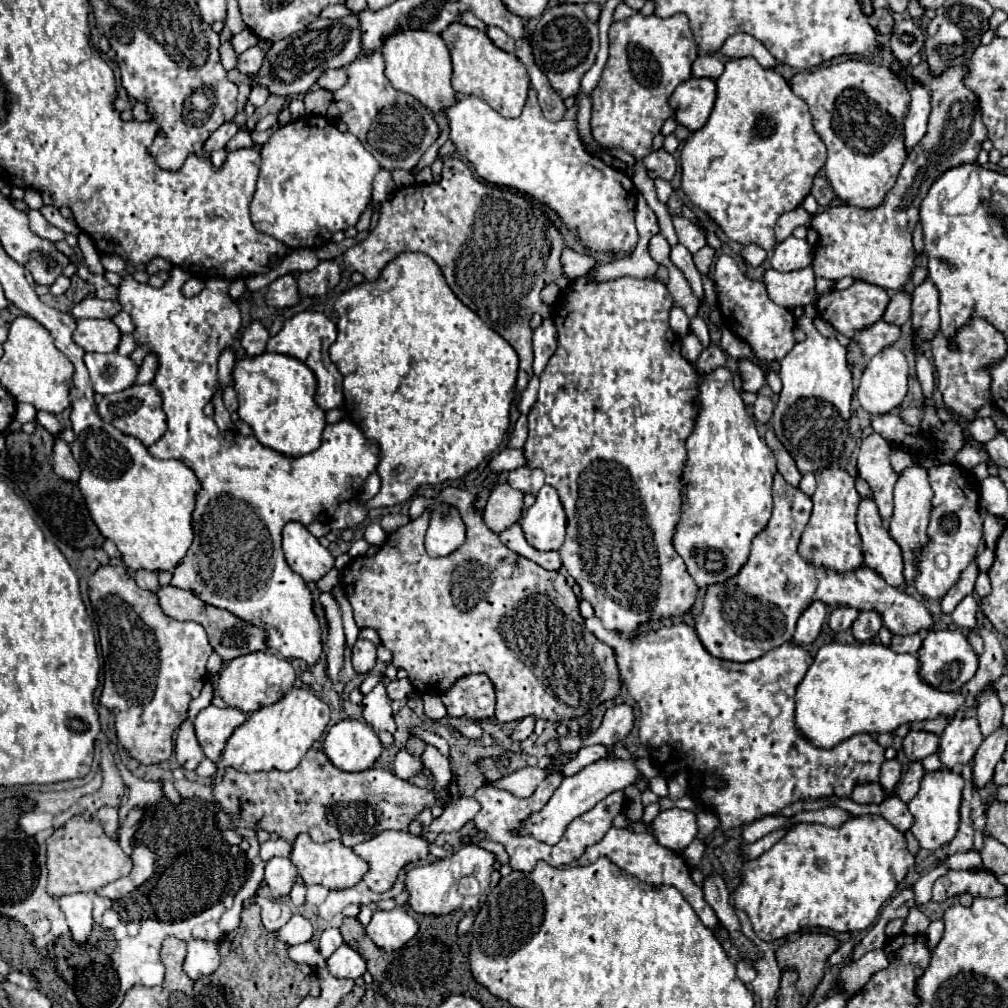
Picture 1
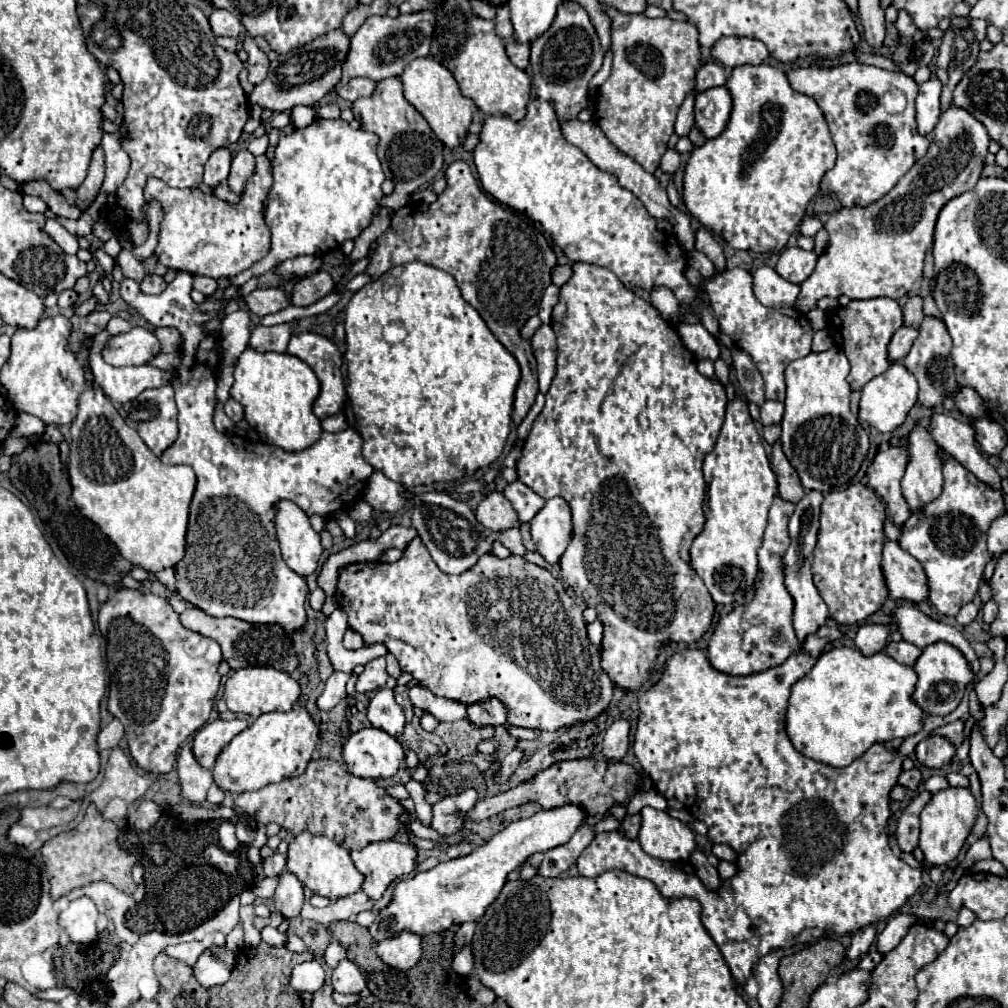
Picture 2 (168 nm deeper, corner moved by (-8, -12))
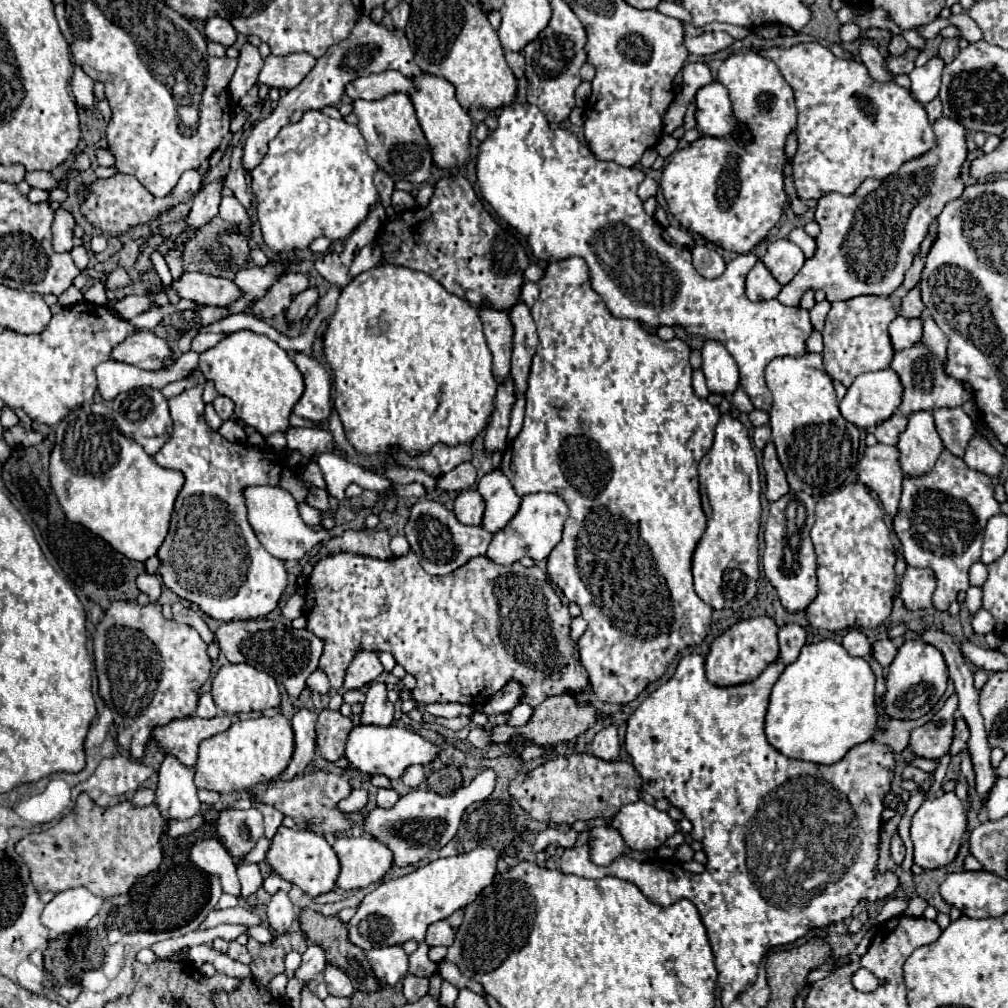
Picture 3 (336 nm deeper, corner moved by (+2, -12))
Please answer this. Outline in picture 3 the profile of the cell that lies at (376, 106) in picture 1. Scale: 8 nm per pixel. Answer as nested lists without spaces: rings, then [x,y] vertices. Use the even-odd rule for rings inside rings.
[[[404,92],[388,94],[380,100],[354,100],[354,114],[358,118],[358,128],[368,142],[370,158],[394,180],[408,180],[412,184],[422,184],[430,178],[432,154],[426,136],[414,114],[410,96]]]

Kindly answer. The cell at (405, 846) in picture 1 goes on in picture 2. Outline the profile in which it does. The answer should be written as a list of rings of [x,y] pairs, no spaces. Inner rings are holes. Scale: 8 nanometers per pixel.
[[[396,840],[372,842],[358,852],[352,850],[350,856],[354,866],[364,874],[362,892],[372,900],[378,900],[394,878],[410,874],[416,866],[414,846]]]

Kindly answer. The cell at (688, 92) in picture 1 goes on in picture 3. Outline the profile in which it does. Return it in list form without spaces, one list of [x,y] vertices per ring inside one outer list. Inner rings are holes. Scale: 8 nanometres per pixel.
[[[712,82],[696,92],[696,122],[704,136],[728,136],[736,132],[736,120],[728,90],[720,82]]]

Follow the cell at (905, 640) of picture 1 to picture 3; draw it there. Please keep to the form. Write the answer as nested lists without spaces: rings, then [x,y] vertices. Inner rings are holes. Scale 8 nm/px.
[[[886,638],[886,640],[874,642],[874,656],[876,656],[876,660],[880,662],[882,668],[888,668],[896,654],[898,654],[898,648],[892,644],[892,640]]]

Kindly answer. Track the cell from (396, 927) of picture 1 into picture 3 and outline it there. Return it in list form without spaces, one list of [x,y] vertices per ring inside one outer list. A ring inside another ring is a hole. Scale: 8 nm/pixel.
[[[382,946],[366,952],[366,958],[376,974],[376,978],[384,984],[394,986],[408,974],[408,954],[402,946]]]

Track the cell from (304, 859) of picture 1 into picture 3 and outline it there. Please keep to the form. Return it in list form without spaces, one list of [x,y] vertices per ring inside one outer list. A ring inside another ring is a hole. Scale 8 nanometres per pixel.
[[[280,826],[276,836],[272,838],[266,858],[278,876],[282,876],[284,880],[288,880],[294,886],[300,886],[310,896],[318,896],[318,894],[336,890],[336,880],[338,880],[338,872],[340,872],[338,856],[332,850],[332,846],[314,832],[300,832],[300,830],[290,830],[290,828]]]

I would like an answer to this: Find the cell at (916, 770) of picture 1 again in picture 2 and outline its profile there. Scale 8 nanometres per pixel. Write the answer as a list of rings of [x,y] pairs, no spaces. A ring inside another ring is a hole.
[[[932,776],[932,778],[928,778],[928,780],[924,782],[924,788],[926,788],[928,792],[936,794],[936,792],[940,792],[940,790],[950,788],[950,784],[948,784],[948,780],[946,780],[944,776]]]

